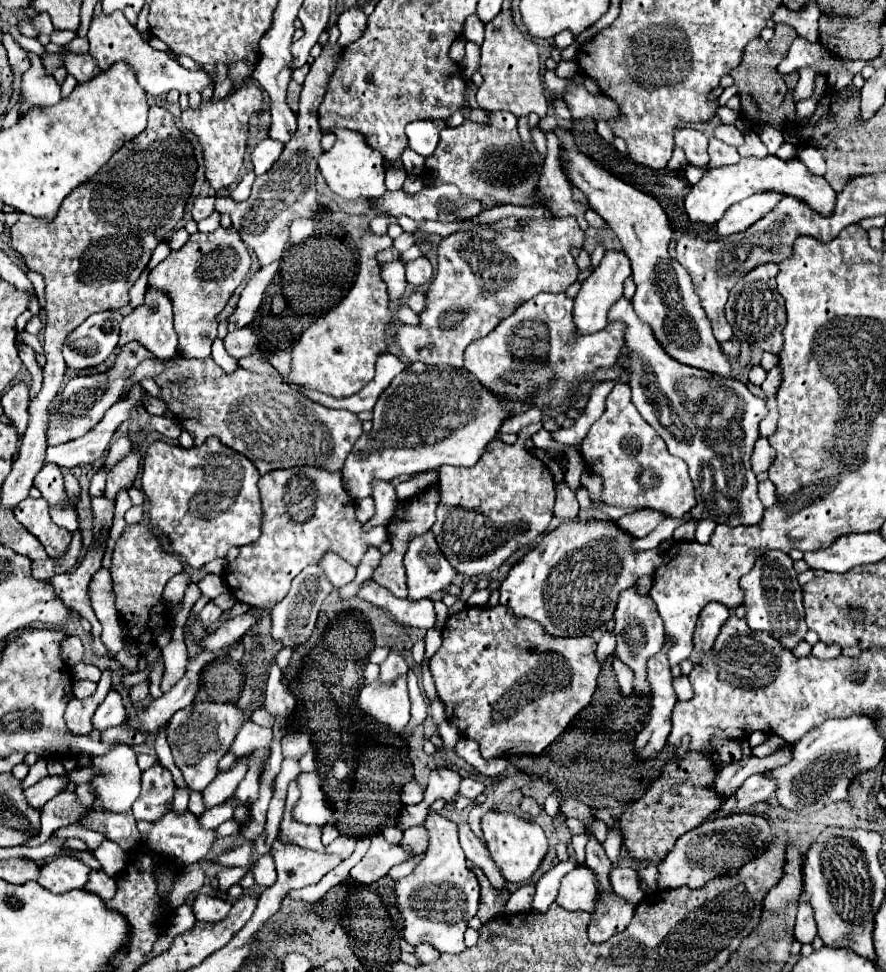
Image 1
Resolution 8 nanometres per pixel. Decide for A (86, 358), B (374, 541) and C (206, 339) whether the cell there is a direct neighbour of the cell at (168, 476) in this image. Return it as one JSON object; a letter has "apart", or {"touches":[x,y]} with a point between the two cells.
{"A":"apart","B":{"touches":[261,514]},"C":"apart"}

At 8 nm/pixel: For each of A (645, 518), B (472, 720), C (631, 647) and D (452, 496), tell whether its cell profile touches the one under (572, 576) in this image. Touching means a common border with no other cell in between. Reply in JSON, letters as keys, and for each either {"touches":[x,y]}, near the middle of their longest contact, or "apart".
{"A":{"touches":[622,530]},"B":{"touches":[540,624]},"C":{"touches":[617,599]},"D":{"touches":[538,540]}}

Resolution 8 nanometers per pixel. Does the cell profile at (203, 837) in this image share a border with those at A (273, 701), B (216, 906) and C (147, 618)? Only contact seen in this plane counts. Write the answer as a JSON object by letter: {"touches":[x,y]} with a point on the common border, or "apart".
{"A":"apart","B":"apart","C":"apart"}

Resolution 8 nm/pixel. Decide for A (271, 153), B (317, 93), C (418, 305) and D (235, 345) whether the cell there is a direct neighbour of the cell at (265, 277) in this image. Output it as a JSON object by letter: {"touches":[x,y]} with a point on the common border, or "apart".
{"A":"apart","B":{"touches":[271,263]},"C":"apart","D":{"touches":[238,328]}}

